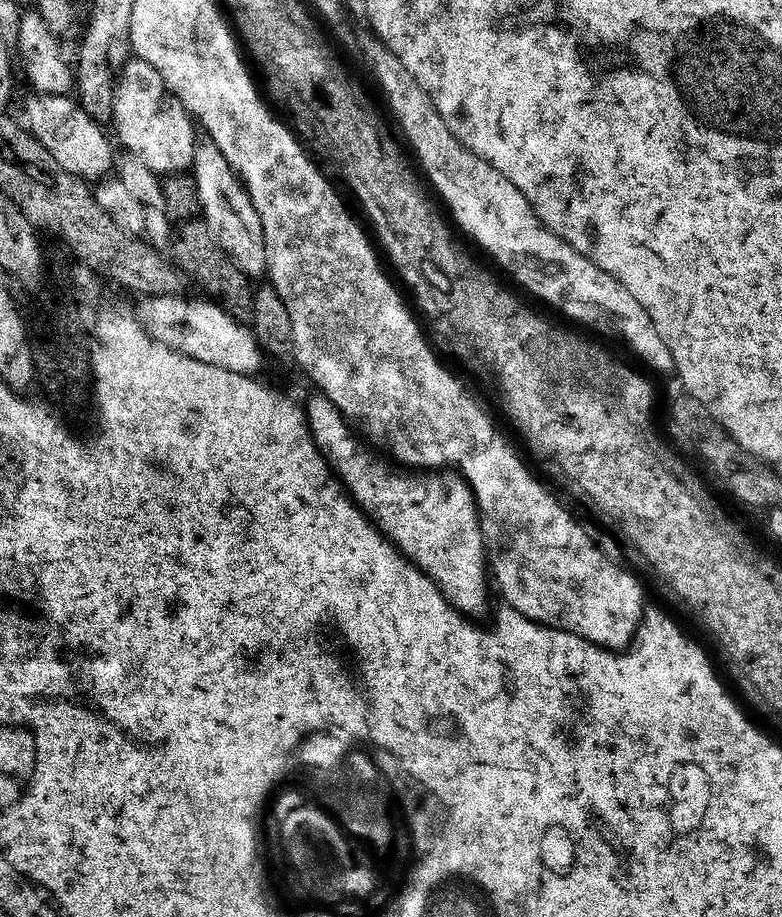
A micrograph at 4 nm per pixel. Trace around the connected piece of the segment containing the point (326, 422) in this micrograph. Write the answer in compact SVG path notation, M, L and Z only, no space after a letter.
M315 394L306 403L306 419L308 422L308 429L312 431L312 437L316 440L316 445L320 448L320 451L324 453L324 456L329 462L329 465L337 477L342 481L345 488L348 490L348 495L356 501L357 506L364 511L364 515L371 518L376 527L396 545L396 549L401 552L408 560L412 561L413 564L417 564L423 571L430 577L435 584L440 587L440 592L446 597L446 599L451 602L451 604L457 608L460 612L463 612L465 617L472 618L477 614L475 612L480 612L488 604L488 584L490 588L490 576L486 571L486 549L484 546L484 538L480 535L480 522L479 519L472 518L472 520L464 520L464 516L473 515L474 504L472 498L472 489L468 487L463 476L457 474L452 470L400 470L404 472L395 472L391 468L393 465L389 463L387 459L375 460L358 441L352 437L352 432L348 427L350 427L349 421L346 419L343 412L338 410L338 406L334 406L334 402L330 402L330 398L323 394Z

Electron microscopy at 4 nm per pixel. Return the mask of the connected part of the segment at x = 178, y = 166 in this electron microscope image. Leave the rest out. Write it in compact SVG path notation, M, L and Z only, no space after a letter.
M135 58L125 61L116 77L111 123L116 124L116 136L124 143L125 150L133 152L150 171L160 172L159 174L184 174L191 169L198 143L194 121L181 104L166 94L164 79L158 74L158 70L154 70L154 66L150 66L150 62Z

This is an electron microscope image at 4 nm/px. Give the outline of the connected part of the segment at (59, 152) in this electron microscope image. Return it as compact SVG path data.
M31 94L24 100L24 120L29 132L70 174L81 177L89 182L99 181L107 177L112 168L112 146L104 138L104 132L97 121L92 120L86 114L86 110L80 108L71 95L45 96L43 94Z

